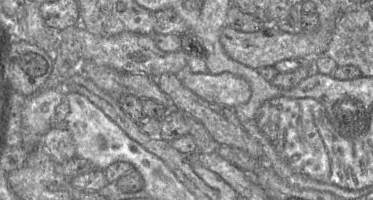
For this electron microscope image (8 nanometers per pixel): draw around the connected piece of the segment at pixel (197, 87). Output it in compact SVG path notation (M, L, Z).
M183 72L181 82L200 98L229 108L246 103L251 97L247 80L229 72L219 75Z

